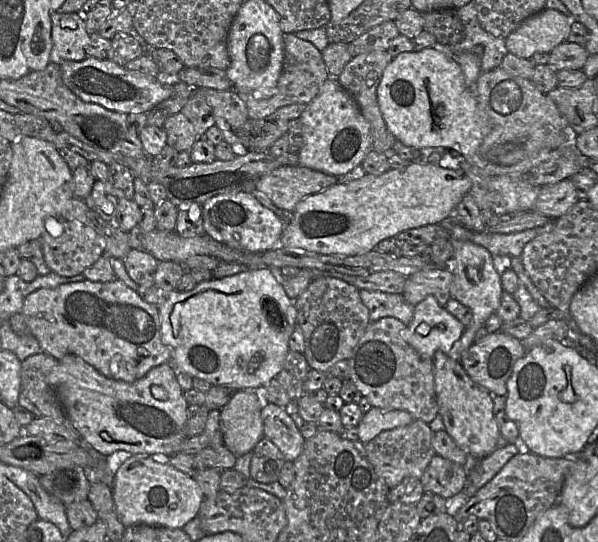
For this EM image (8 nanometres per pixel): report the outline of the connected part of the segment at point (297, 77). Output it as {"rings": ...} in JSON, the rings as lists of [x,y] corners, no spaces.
{"rings":[[[284,33],[284,65],[275,94],[270,97],[255,98],[251,93],[240,94],[246,103],[250,119],[264,118],[277,109],[290,104],[309,104],[320,92],[324,82],[330,77],[322,52],[312,43],[298,38],[294,33]]]}

